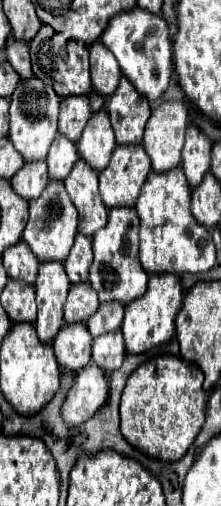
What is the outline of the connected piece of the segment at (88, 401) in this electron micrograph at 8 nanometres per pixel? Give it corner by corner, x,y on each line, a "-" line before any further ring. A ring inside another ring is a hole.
89,362
81,372
75,374
73,386
67,392
61,418
69,428
77,428
87,422
105,402
109,396
109,384
105,372
95,362

